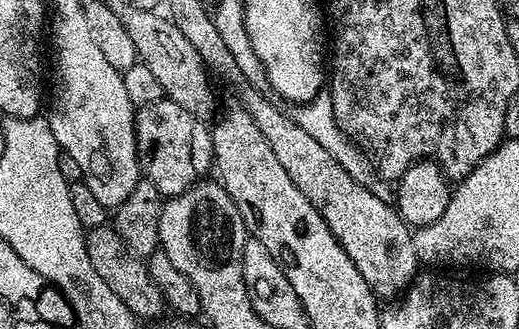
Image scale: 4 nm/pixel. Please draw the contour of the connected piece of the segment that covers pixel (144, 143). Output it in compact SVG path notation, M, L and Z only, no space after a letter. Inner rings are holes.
M156 97L155 102L136 109L135 139L142 177L152 182L160 195L174 196L185 192L195 185L200 176L206 175L203 173L207 169L212 169L213 155L208 127L169 97Z

